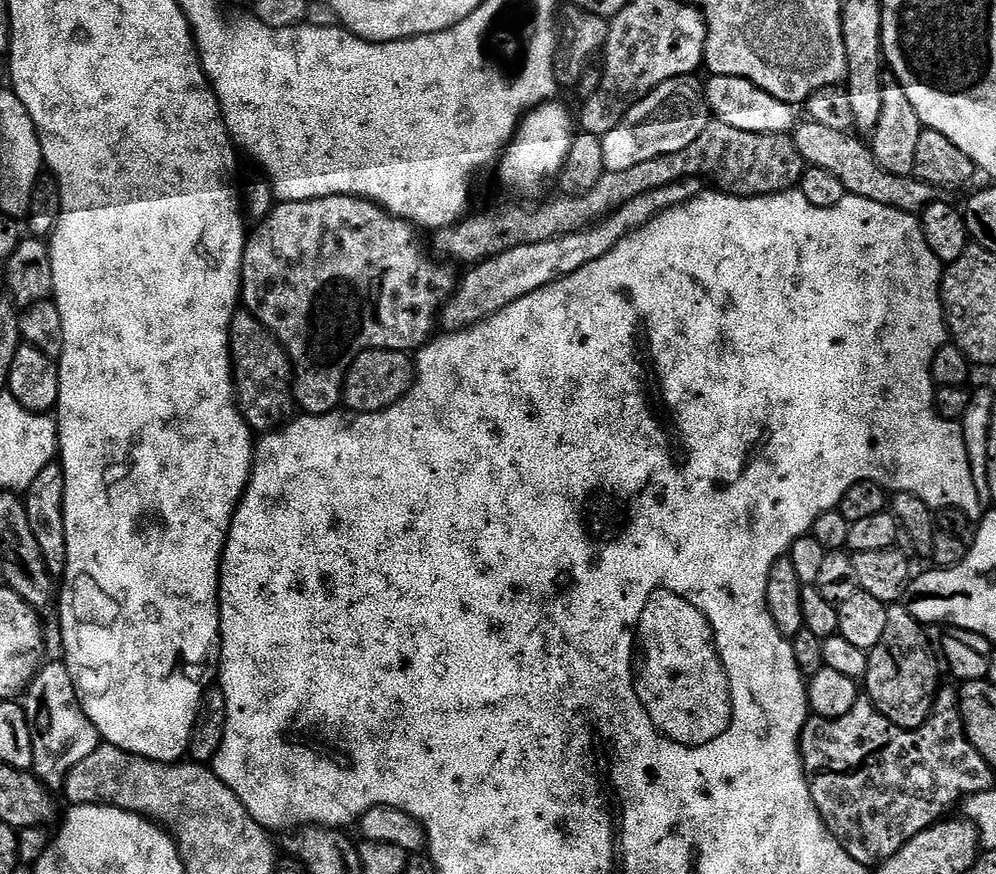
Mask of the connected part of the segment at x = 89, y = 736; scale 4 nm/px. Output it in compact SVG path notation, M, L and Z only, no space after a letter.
M54 676L47 682L46 688L50 692L45 694L40 716L36 718L38 735L35 735L35 762L32 770L36 777L53 786L58 783L61 785L72 768L96 751L102 741L100 731L89 722L80 707L80 698L70 676Z

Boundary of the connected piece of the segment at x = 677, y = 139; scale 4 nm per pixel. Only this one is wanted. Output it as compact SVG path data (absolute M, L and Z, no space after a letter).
M679 76L662 82L651 94L642 97L624 115L622 122L614 126L614 130L602 137L602 153L607 171L630 170L630 166L638 166L638 162L686 150L686 146L690 146L690 142L694 142L698 134L708 128L708 101L701 85L699 88L694 81L692 76Z

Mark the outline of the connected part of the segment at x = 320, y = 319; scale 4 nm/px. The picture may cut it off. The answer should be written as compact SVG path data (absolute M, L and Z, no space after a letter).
M327 196L317 200L286 200L277 203L267 216L259 221L260 229L253 231L250 236L250 243L244 250L244 271L246 273L247 283L252 283L254 287L260 288L264 295L265 312L262 313L265 321L280 324L279 342L281 345L288 346L291 342L292 324L296 328L305 328L304 352L294 356L294 400L304 407L305 413L313 416L323 416L333 410L339 409L340 391L344 388L344 379L348 376L348 371L362 354L373 351L389 352L416 352L429 343L434 336L432 331L438 328L438 317L444 305L452 298L452 293L458 287L457 277L452 277L452 272L448 268L443 268L439 264L439 259L431 260L422 249L416 245L416 232L411 223L394 216L375 204L373 200L364 200L360 196Z

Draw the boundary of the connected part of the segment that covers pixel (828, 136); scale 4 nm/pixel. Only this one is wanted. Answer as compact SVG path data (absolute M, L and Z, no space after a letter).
M813 122L801 123L794 132L796 145L805 165L834 174L834 178L842 182L845 193L870 198L870 202L882 202L882 206L913 214L923 212L928 204L937 199L937 189L925 180L918 180L915 175L899 176L882 170L882 166L878 166L874 158L871 147L865 141L863 144L855 138L860 139L848 132L839 132Z

